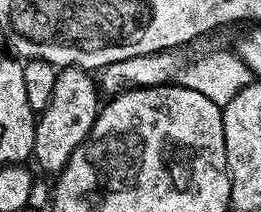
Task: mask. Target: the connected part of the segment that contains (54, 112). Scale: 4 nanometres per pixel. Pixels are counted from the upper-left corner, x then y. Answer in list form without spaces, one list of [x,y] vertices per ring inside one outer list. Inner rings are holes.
[[[62,67],[56,75],[56,87],[52,90],[52,99],[48,99],[48,107],[37,114],[34,127],[34,152],[32,161],[39,170],[57,175],[72,159],[72,151],[88,139],[92,131],[92,123],[96,123],[100,108],[100,89],[89,72],[84,69]]]

